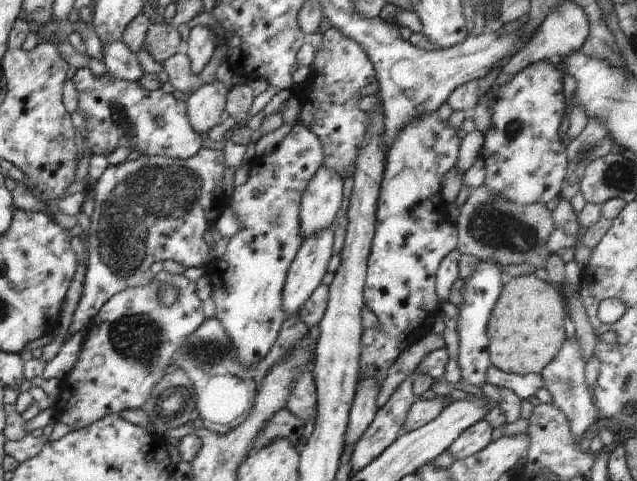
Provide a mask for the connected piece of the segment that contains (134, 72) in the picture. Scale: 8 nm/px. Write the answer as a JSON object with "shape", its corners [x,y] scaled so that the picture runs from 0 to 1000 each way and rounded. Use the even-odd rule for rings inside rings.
{"shape":[[[193,85],[160,91],[160,127],[177,160],[201,168],[218,168],[228,154],[212,110]]]}

